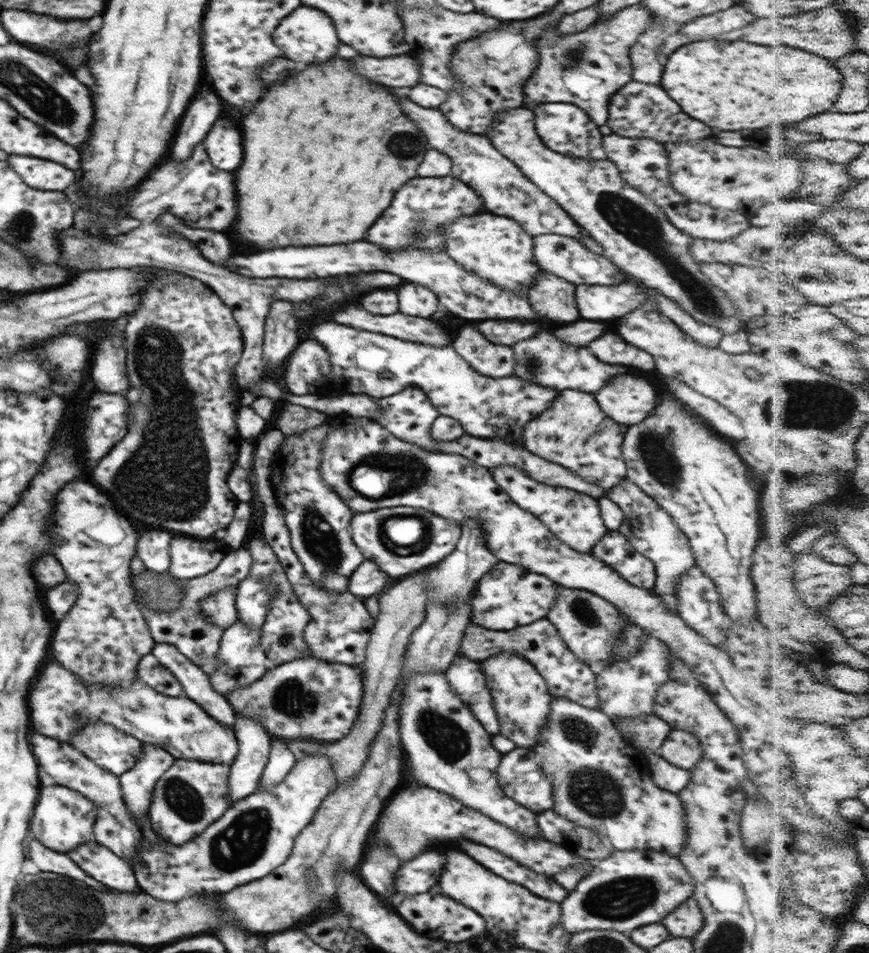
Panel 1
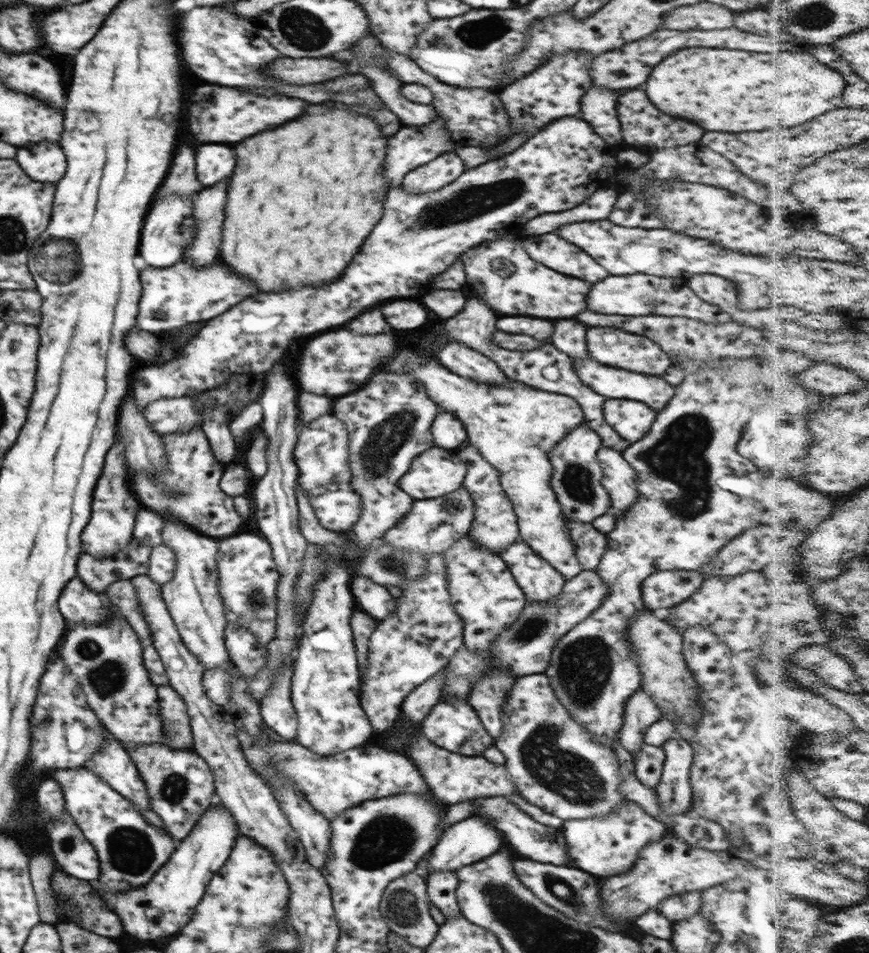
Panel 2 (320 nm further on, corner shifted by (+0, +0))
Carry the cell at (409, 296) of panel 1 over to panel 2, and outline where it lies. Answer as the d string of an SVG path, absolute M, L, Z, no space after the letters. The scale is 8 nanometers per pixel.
M398 300L398 302L386 304L382 310L386 314L384 316L386 322L394 330L414 330L422 326L428 318L428 312L422 308L422 304L410 302L410 300Z

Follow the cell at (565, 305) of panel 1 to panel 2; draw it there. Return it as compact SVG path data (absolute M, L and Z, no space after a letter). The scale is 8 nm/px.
M556 320L554 334L550 344L570 358L588 358L586 350L586 326L576 320Z

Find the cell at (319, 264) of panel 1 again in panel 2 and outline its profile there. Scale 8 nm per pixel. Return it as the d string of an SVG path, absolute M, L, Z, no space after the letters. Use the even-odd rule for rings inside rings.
M217 259L212 266L197 268L189 262L180 260L168 268L148 266L140 271L142 294L136 318L137 327L158 335L192 322L206 322L221 316L238 302L248 298L248 294L256 292L256 286L248 278L230 272L222 264L224 263ZM158 313L164 315L162 320L156 318Z

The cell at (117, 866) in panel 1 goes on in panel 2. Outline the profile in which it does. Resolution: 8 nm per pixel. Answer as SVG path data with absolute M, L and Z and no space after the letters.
M68 812L50 824L48 833L51 854L61 870L80 880L96 881L101 873L97 852Z

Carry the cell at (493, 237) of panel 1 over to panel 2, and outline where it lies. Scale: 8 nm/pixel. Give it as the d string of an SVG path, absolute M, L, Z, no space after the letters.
M509 233L504 239L489 239L464 252L462 262L466 282L474 296L484 298L496 312L504 316L534 316L534 318L572 318L586 308L590 282L564 276L547 266L534 262L523 247L525 236Z

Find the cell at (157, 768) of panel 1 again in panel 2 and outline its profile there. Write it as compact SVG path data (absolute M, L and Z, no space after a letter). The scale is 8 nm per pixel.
M169 684L157 687L157 701L160 705L160 714L163 718L163 740L162 744L174 750L188 750L193 744L193 732L189 716L187 715L187 704L185 700Z

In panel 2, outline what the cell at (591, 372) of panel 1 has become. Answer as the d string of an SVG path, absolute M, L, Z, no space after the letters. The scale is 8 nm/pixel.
M572 358L576 374L582 382L589 386L594 392L605 396L607 399L626 398L626 400L637 400L647 404L655 411L662 410L675 393L675 386L668 384L663 376L642 376L638 372L626 372L620 368L610 368L604 364L598 364L594 360L576 360Z

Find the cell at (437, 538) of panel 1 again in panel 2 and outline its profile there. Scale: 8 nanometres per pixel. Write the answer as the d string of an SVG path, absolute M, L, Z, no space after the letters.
M460 486L449 495L415 501L411 511L406 513L397 526L388 529L381 541L390 544L392 548L398 548L399 551L418 552L427 557L443 554L470 531L474 514L474 499L464 486Z

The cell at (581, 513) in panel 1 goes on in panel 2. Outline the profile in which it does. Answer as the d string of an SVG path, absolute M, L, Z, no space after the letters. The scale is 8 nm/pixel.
M564 518L566 534L574 544L574 556L583 570L597 570L608 545L607 535L600 533L591 523L584 524Z

